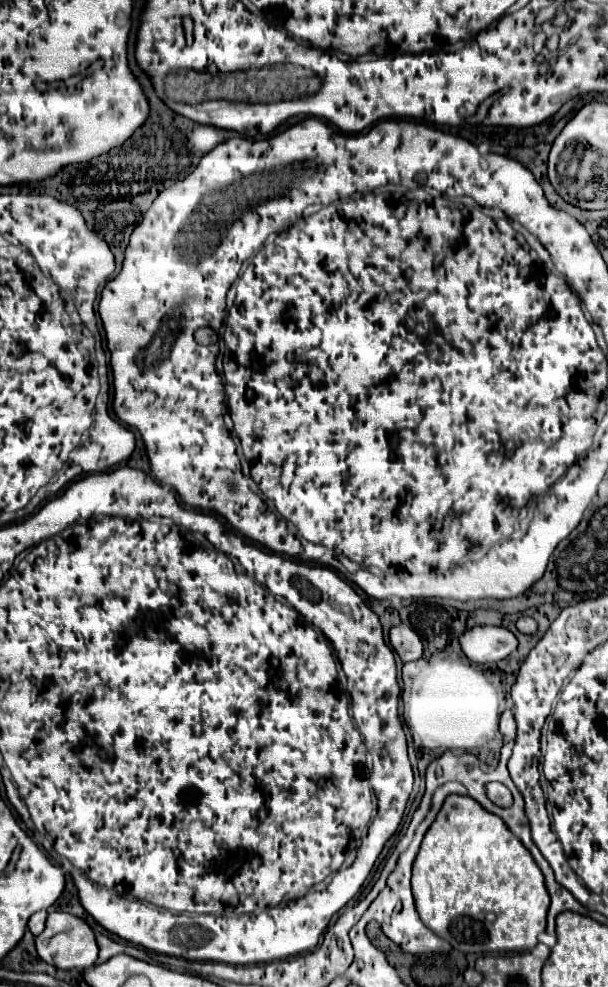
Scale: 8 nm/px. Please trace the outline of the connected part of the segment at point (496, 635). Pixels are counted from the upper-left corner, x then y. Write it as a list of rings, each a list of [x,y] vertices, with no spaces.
[[[474,626],[460,634],[460,648],[470,662],[490,664],[504,660],[516,650],[516,636],[500,626]]]

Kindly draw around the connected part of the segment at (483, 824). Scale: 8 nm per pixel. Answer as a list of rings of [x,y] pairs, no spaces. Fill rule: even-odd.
[[[450,794],[444,800],[436,820],[424,834],[420,852],[412,866],[412,894],[424,926],[464,954],[524,952],[534,948],[538,942],[536,936],[546,928],[546,912],[550,904],[542,872],[532,854],[510,834],[502,818],[484,810],[470,796],[460,794]],[[488,912],[496,914],[496,920],[490,924],[486,922]]]

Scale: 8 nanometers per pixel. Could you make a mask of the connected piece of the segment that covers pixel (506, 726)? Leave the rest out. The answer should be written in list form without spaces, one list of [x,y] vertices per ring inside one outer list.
[[[506,710],[500,718],[500,732],[506,740],[514,740],[516,738],[516,722],[514,722],[514,716],[510,710]]]

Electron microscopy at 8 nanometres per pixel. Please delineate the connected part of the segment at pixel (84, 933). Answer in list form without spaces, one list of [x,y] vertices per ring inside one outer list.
[[[52,912],[46,918],[46,928],[40,936],[36,936],[36,950],[38,956],[62,970],[84,970],[96,964],[98,958],[98,946],[94,940],[94,934],[90,930],[90,926],[80,920],[78,916],[66,914],[66,912]]]

